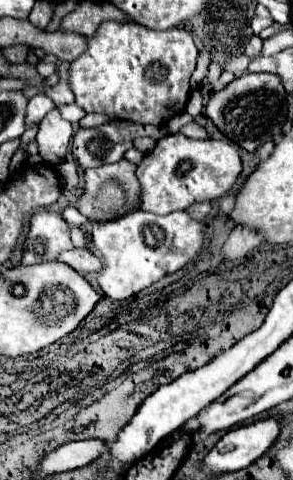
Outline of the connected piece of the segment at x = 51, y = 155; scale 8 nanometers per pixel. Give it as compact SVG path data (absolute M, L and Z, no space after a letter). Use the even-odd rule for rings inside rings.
M55 108L51 110L39 124L37 144L39 156L47 164L61 164L65 160L65 152L69 150L69 142L73 136L71 122L67 122L61 112Z

